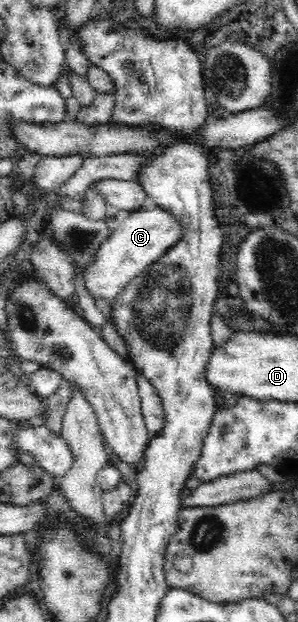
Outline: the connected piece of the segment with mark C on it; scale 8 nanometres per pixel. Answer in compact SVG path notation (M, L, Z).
M149 203L141 210L125 214L115 223L111 235L100 245L93 265L84 268L81 275L92 297L113 300L117 293L147 266L154 264L173 245L182 240L184 225L178 217L160 205Z

